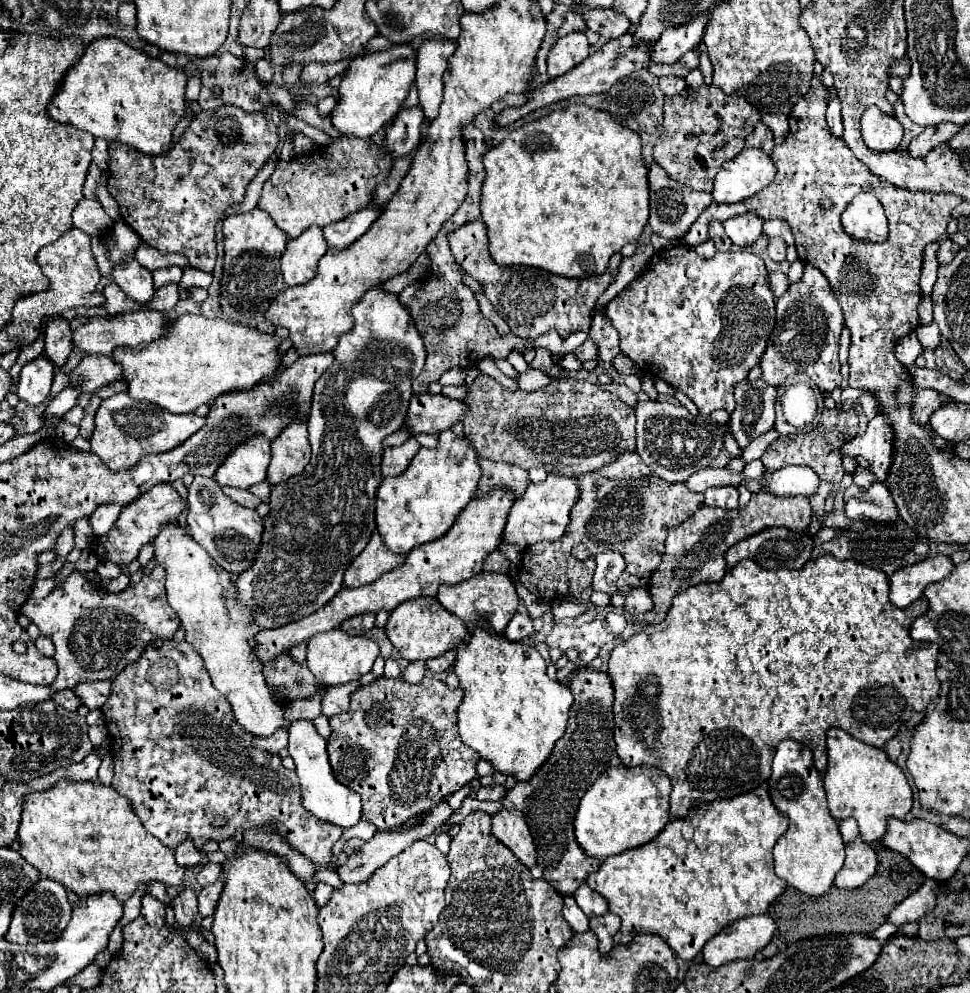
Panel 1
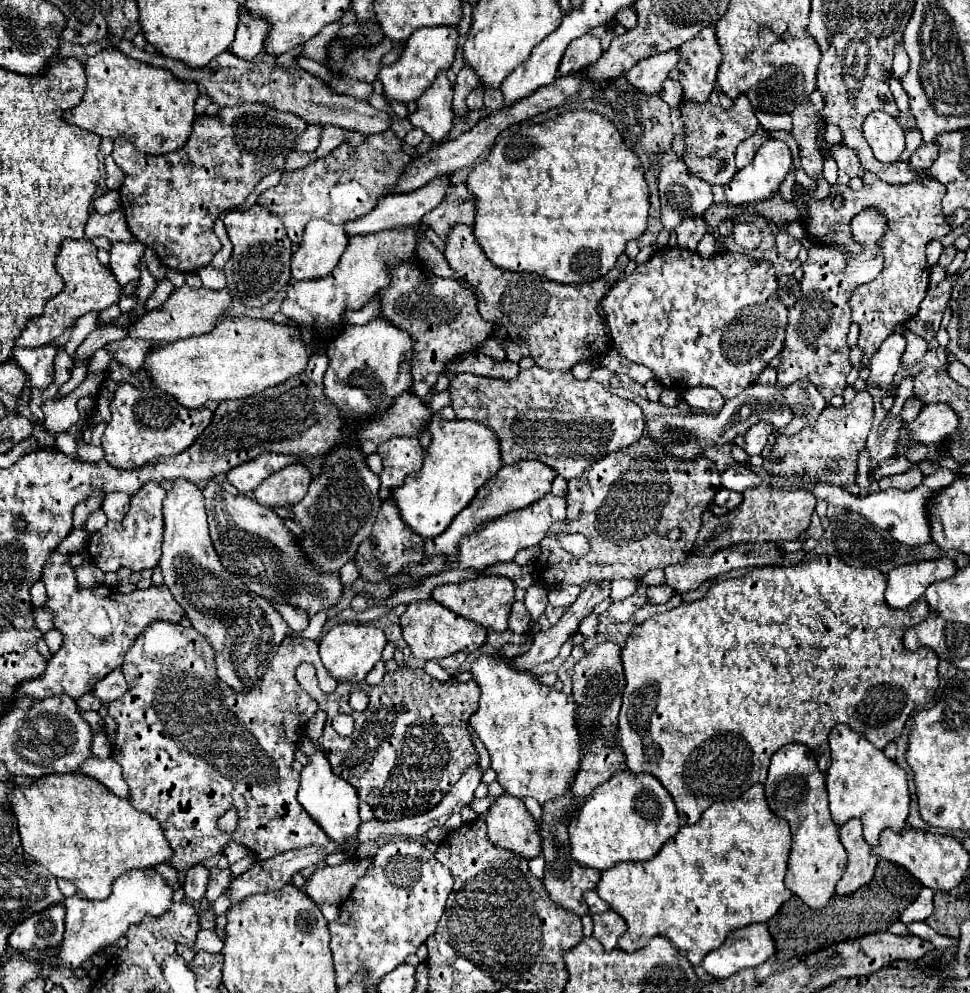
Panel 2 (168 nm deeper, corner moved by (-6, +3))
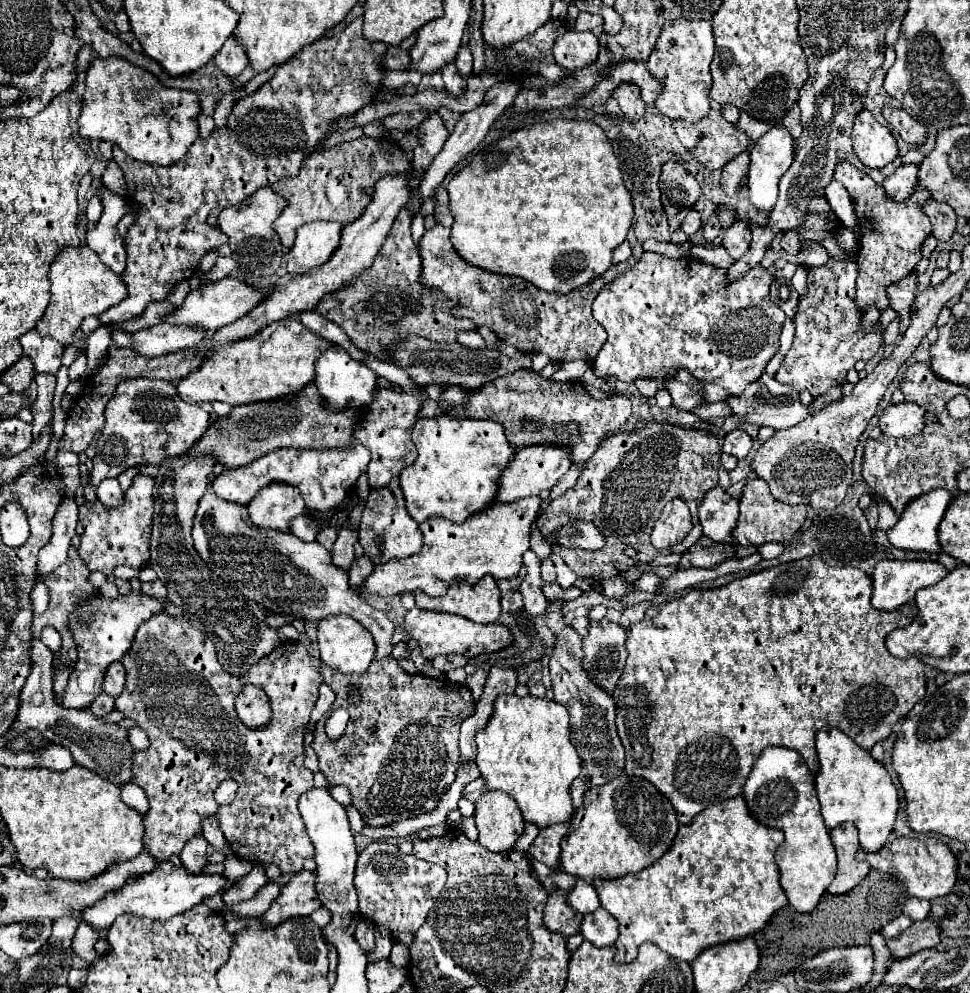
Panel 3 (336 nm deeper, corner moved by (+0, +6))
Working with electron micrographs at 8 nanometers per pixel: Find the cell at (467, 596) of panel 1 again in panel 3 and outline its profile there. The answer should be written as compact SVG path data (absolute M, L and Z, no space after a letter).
M485 575L475 585L453 583L441 597L431 597L423 591L415 591L417 607L455 613L475 623L495 623L501 615L501 591L491 575Z

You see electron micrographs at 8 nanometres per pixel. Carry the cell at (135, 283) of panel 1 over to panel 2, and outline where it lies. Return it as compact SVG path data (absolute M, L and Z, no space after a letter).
M113 242L109 250L109 268L121 286L139 280L139 258L145 246L141 242Z

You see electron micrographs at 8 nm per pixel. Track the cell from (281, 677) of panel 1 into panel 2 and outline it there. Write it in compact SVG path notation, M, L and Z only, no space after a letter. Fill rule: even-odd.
M153 622L149 624L149 628L145 628L145 632L141 632L141 636L135 640L135 644L131 646L131 650L125 654L125 662L123 662L123 674L127 678L127 686L129 690L119 698L107 704L109 716L117 722L117 740L113 746L113 760L123 768L123 778L131 788L131 804L141 810L151 814L163 828L165 838L169 842L169 846L173 848L173 860L169 860L169 864L177 870L189 870L193 864L203 862L213 858L215 854L221 853L223 848L231 838L239 844L243 844L247 850L255 852L259 860L269 860L277 854L295 850L295 848L305 848L305 846L327 846L329 844L329 836L311 820L311 816L301 808L301 804L297 802L297 788L299 788L299 772L295 772L291 768L291 762L295 760L295 752L299 748L301 742L301 726L299 724L307 724L313 714L319 710L317 702L299 686L297 678L295 678L295 668L303 662L309 662L317 668L319 678L327 678L329 684L337 684L323 668L321 658L319 658L319 646L313 640L303 640L303 638L291 638L287 636L283 640L283 644L279 646L277 654L273 656L267 672L261 678L261 684L249 692L237 692L233 688L229 688L223 680L219 680L217 670L215 670L215 656L213 656L213 648L211 644L195 630L195 628L183 628L181 624L171 624L171 622ZM235 806L237 814L239 814L239 822L237 822L237 830L231 836L219 828L217 828L217 820L231 808Z

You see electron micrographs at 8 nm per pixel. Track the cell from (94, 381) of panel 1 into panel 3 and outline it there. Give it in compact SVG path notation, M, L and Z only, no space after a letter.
M159 323L131 333L131 349L145 357L159 357L195 347L205 337L205 329L187 329L185 325Z

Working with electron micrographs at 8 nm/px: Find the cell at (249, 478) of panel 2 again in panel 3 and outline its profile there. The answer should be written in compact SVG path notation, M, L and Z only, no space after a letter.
M355 439L355 445L351 445L349 449L277 449L273 453L267 453L255 461L251 461L249 465L237 467L237 469L225 469L219 477L213 479L213 491L233 503L243 503L247 505L251 501L251 497L255 497L255 493L263 487L269 485L271 481L281 481L281 483L289 483L299 487L299 491L303 493L305 505L309 513L315 511L325 511L329 507L335 507L343 501L343 497L347 495L347 491L353 489L357 477L367 471L367 463L369 463L369 449L359 445L359 441Z

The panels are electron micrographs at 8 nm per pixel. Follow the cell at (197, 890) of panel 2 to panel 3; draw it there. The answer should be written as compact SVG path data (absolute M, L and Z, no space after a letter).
M195 837L195 839L187 841L187 845L179 857L181 857L183 867L189 873L201 873L201 869L207 863L207 841L203 837Z

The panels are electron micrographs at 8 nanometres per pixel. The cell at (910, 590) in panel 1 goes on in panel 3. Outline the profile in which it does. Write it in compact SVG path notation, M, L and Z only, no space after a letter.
M885 559L879 561L873 571L873 597L871 605L881 611L893 611L903 603L909 603L915 593L923 587L935 585L947 575L947 569L939 561L893 561Z

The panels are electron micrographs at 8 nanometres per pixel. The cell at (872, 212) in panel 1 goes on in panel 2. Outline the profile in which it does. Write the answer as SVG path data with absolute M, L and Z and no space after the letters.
M867 208L851 222L851 232L857 242L863 244L863 254L851 254L837 244L817 244L809 248L809 256L803 262L801 298L789 308L789 324L785 336L785 348L781 352L781 364L777 368L777 384L791 386L807 378L819 394L829 402L845 390L845 378L851 370L847 330L851 324L849 298L855 288L871 282L883 268L883 256L877 240L885 232L885 218L879 210Z

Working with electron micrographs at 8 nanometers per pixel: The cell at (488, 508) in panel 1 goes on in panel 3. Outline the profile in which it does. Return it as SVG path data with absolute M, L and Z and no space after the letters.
M547 445L547 447L527 447L527 449L519 449L515 453L515 457L507 463L507 467L501 473L499 479L499 493L495 497L495 501L491 505L497 503L513 503L517 499L523 497L533 497L533 495L541 495L543 491L551 491L555 487L555 483L559 481L559 477L571 467L571 461L567 461L567 453L563 453L563 449Z

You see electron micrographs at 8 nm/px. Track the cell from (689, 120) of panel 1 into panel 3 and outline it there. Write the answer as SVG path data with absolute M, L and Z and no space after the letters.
M713 109L695 123L689 123L689 121L683 121L683 119L673 119L673 129L675 129L677 139L687 147L687 151L691 151L693 157L709 171L723 169L723 165L731 157L735 157L743 149L751 147L751 139L741 129L737 129L733 123L729 123L719 111L713 111Z

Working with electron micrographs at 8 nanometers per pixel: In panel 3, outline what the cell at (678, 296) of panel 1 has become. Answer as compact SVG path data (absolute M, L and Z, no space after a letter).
M643 253L643 257L625 273L607 283L593 301L593 317L607 331L607 341L593 361L597 377L617 377L635 381L639 377L667 381L681 369L703 383L717 383L733 395L743 393L747 383L765 371L767 361L779 349L779 333L787 315L769 299L773 273L755 265L737 281L727 281L727 269L703 263L695 257L671 259L661 253Z

